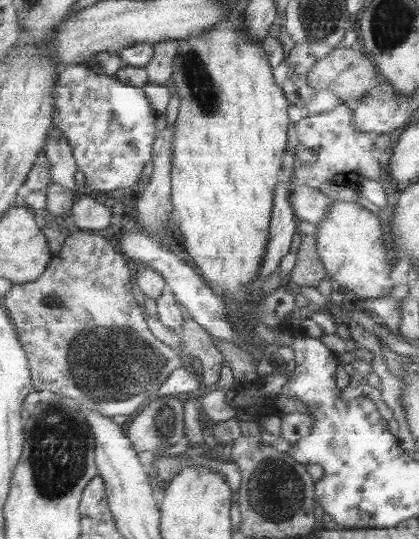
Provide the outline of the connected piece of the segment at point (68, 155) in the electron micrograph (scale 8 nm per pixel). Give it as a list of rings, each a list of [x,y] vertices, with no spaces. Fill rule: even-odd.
[[[65,135],[61,139],[54,137],[47,142],[45,151],[51,160],[53,182],[75,190],[78,186],[76,174],[80,172],[80,167],[72,143]]]

